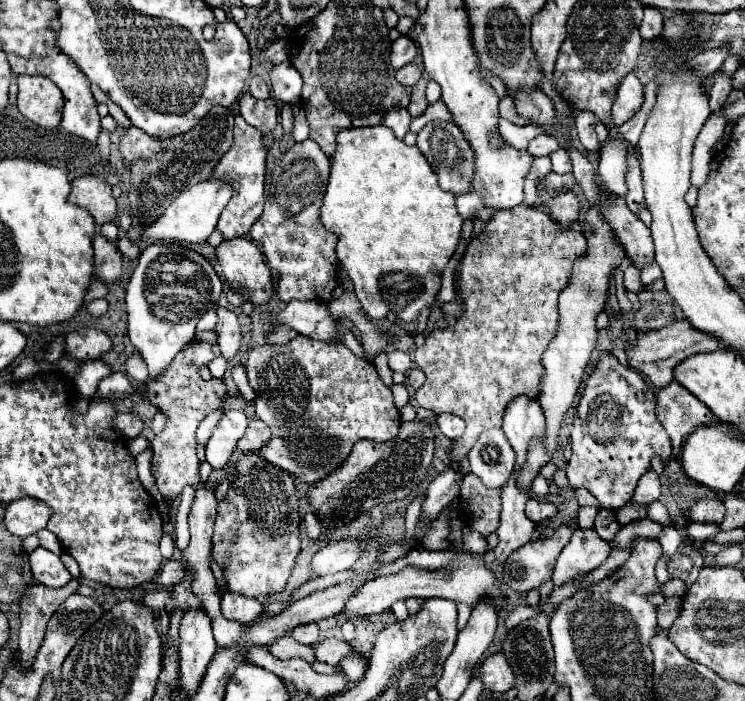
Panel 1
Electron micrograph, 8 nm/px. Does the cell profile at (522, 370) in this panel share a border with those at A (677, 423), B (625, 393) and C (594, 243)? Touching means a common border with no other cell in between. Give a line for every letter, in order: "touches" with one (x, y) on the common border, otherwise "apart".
A: apart
B: apart
C: touches (559, 313)

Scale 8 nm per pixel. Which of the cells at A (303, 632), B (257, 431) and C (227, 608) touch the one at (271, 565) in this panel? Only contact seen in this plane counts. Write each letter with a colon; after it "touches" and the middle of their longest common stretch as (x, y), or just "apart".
A: apart
B: touches (248, 452)
C: touches (242, 594)

